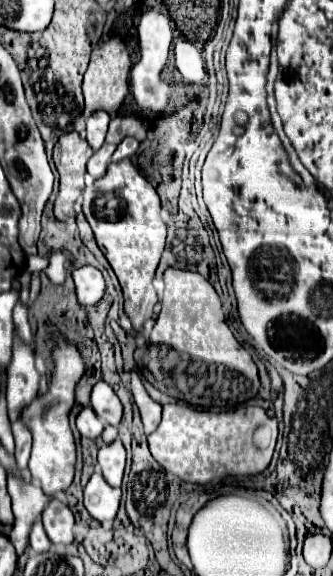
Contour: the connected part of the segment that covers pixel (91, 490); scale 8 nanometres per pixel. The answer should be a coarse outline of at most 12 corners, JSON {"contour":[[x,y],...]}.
{"contour":[[96,471],[84,487],[84,507],[98,521],[114,521],[120,489]]}

